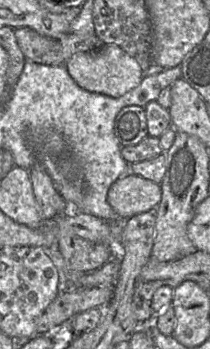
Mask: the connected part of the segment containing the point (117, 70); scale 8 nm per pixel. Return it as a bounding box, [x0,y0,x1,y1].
[66,44,143,98]

